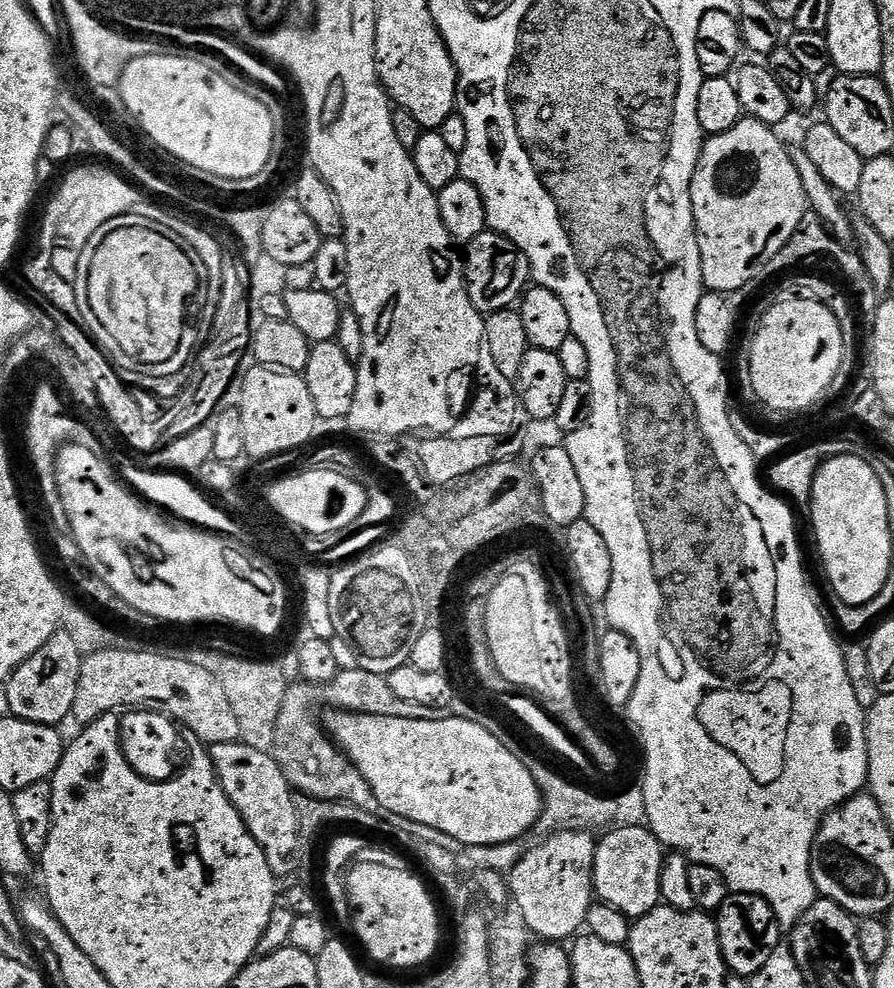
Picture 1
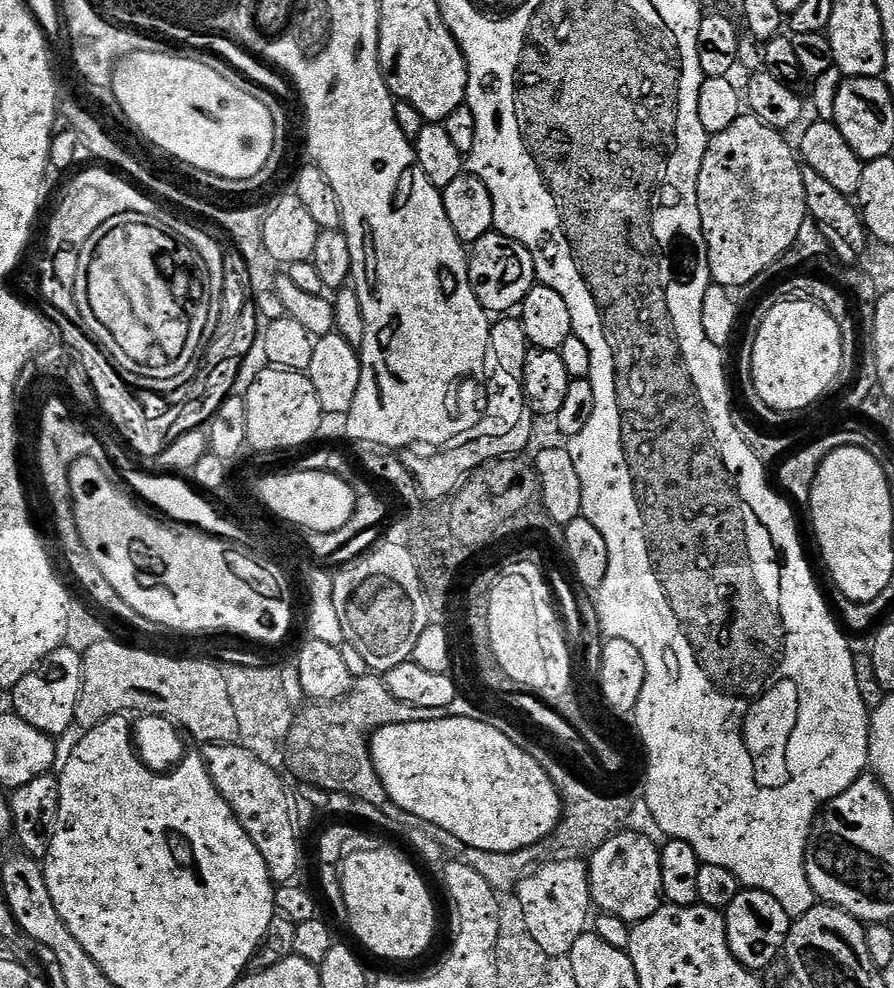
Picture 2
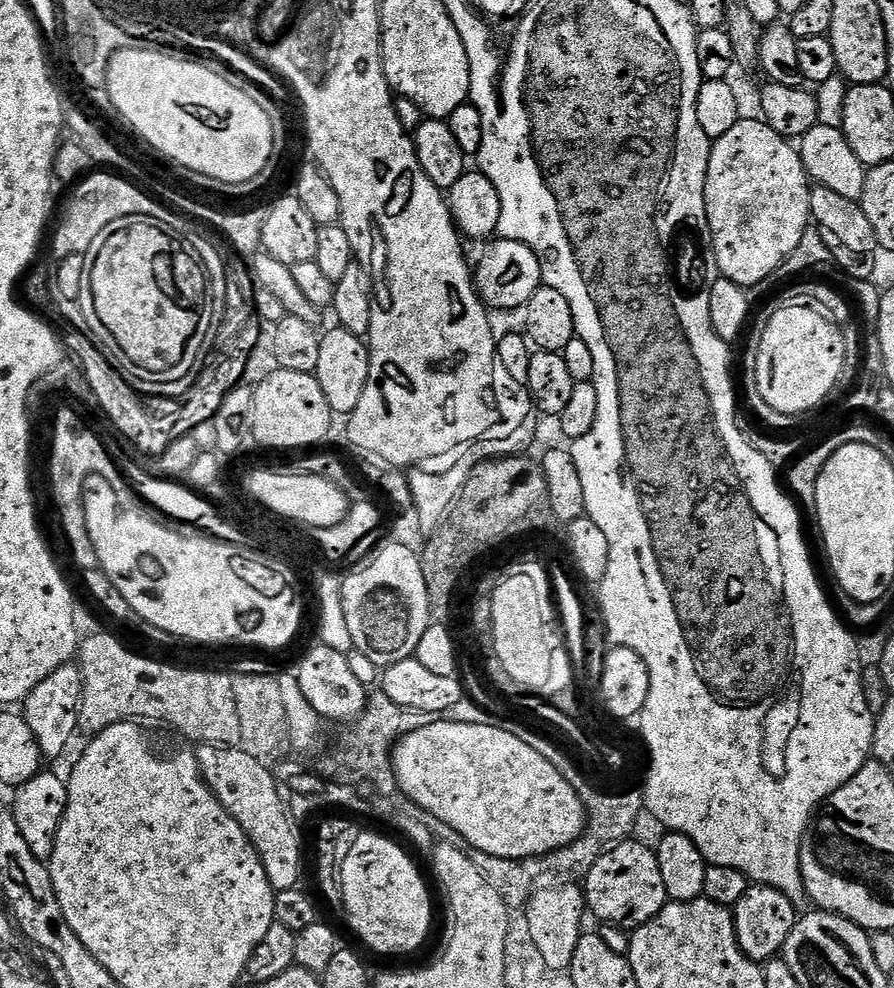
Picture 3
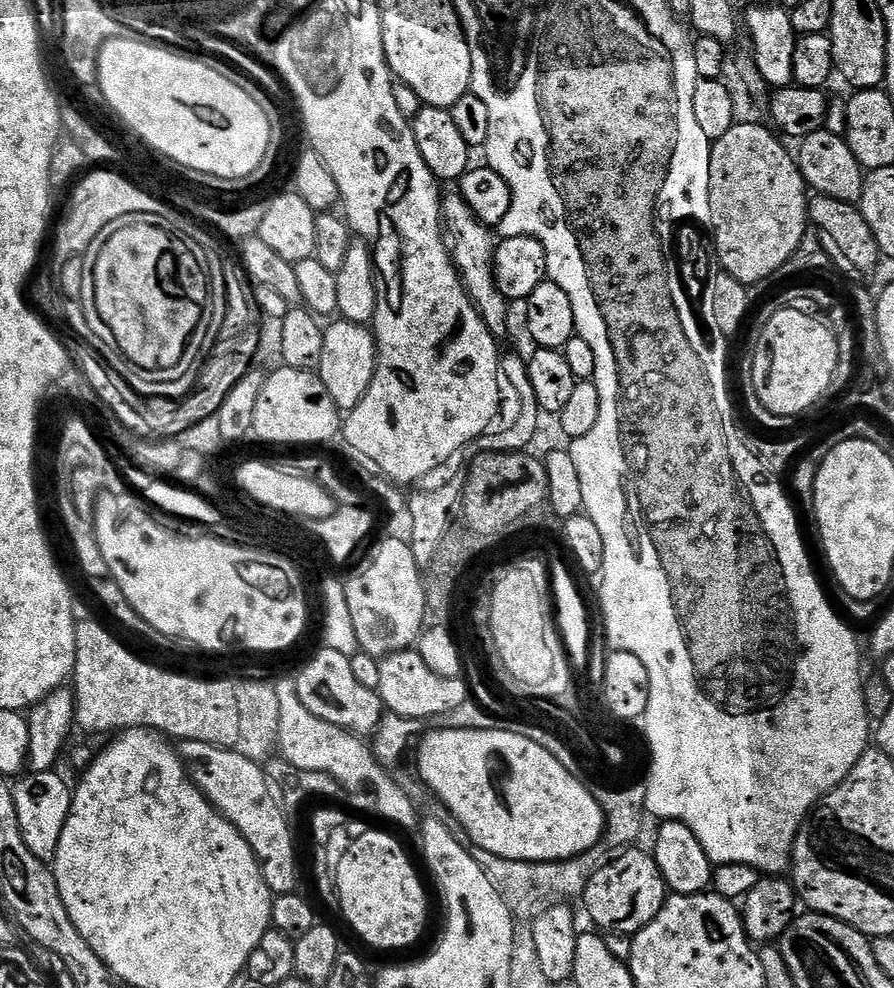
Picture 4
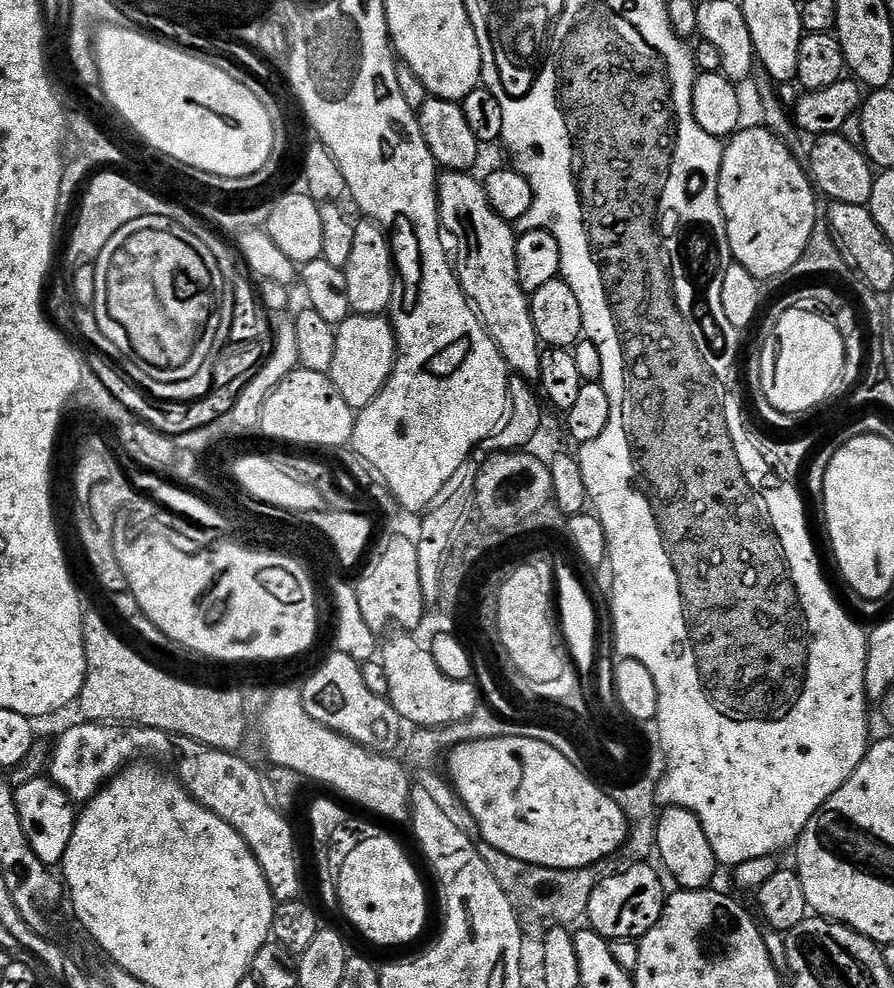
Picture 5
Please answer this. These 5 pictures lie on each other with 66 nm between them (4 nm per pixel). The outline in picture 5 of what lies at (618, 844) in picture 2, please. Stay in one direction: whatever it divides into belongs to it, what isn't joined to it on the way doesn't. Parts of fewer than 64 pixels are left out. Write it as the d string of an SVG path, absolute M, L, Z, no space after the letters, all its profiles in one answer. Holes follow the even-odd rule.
M632 864L625 872L624 869L617 870L612 877L598 881L590 894L586 913L586 920L592 923L589 924L591 931L607 941L618 938L639 941L646 935L658 922L666 899L661 873L657 872L648 864Z

